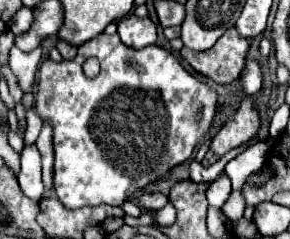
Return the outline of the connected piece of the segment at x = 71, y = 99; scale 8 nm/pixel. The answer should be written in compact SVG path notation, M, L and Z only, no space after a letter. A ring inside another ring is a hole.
M101 33L81 45L75 59L63 63L45 59L41 63L35 109L41 119L51 121L53 125L55 193L65 207L79 209L85 205L103 203L121 205L135 191L141 191L175 165L191 159L199 141L203 141L213 127L217 93L209 83L189 73L171 51L157 45L137 51L123 45L117 35ZM91 55L101 61L101 73L95 79L87 79L81 71L83 61ZM199 109L203 111L201 119L197 117Z

